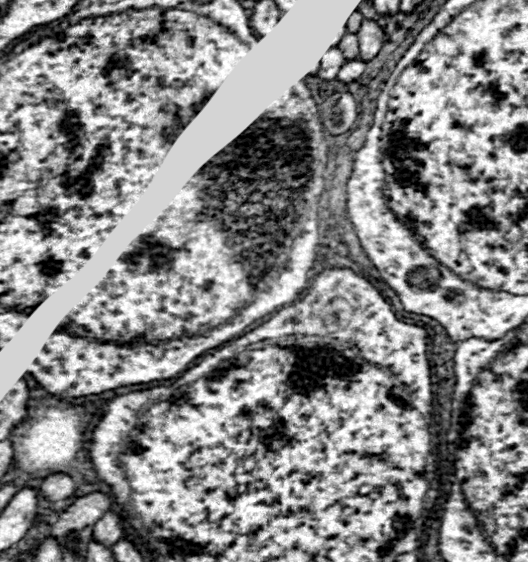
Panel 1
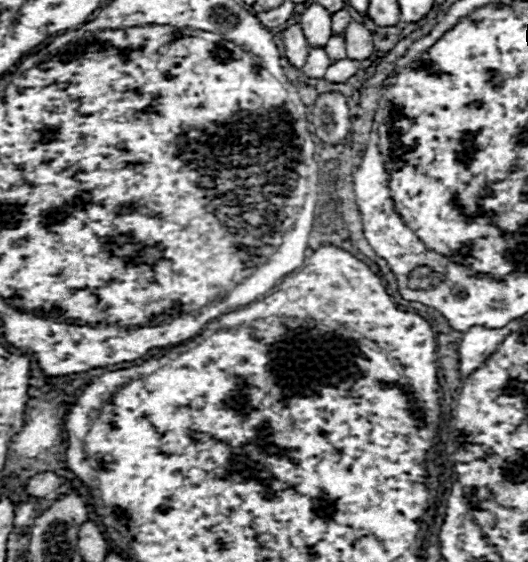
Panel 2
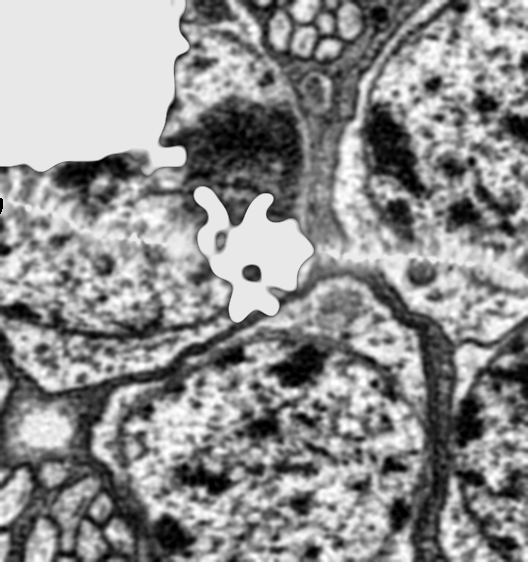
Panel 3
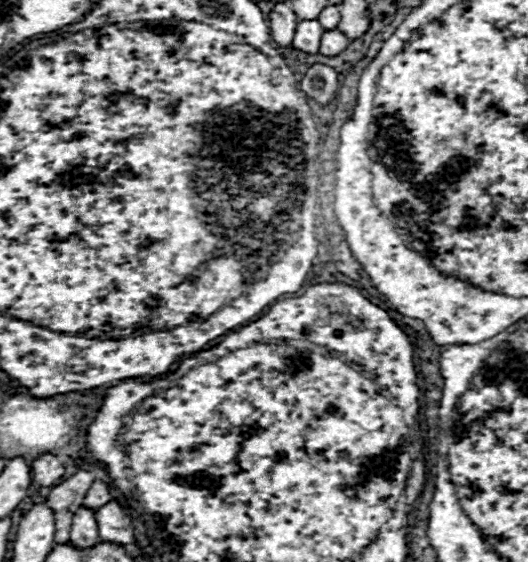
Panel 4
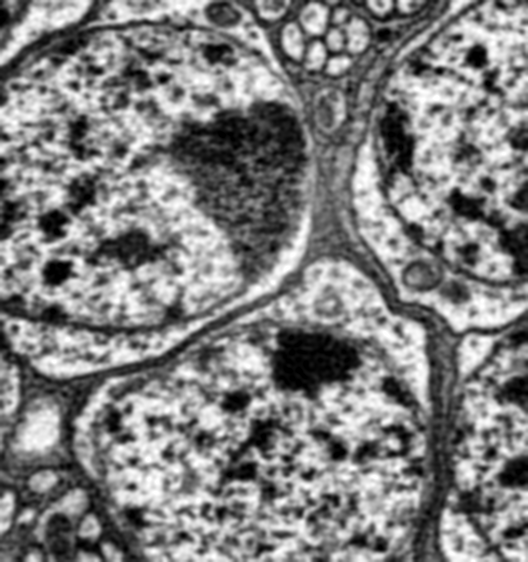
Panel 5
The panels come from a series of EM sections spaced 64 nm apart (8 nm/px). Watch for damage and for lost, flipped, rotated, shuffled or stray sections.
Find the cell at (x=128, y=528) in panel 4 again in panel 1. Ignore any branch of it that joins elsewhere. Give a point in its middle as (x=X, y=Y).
(x=126, y=555)

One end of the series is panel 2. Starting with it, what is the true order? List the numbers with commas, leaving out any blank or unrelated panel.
2, 5, 1, 3, 4

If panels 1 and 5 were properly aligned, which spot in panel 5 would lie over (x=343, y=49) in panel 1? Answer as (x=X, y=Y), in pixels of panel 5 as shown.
(x=326, y=35)

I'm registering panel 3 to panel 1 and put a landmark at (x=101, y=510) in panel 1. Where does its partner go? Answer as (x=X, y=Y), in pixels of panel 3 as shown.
(x=92, y=498)

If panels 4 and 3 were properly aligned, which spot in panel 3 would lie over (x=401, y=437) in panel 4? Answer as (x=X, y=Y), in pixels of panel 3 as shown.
(x=407, y=438)

